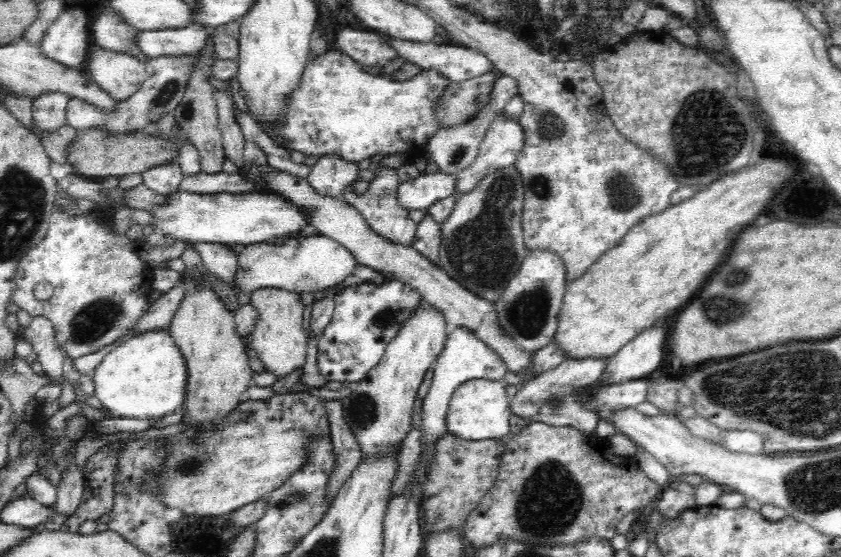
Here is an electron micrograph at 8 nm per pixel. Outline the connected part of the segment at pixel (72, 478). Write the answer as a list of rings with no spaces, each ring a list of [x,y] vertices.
[[[74,458],[68,469],[61,472],[61,481],[57,486],[55,511],[66,516],[72,516],[79,507],[83,497],[83,473],[80,472]]]

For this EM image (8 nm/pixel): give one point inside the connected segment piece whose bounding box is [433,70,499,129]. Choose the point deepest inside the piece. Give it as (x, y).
(459, 101)

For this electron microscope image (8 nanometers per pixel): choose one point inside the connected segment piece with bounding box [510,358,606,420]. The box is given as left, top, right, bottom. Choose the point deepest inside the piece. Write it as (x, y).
(570, 374)

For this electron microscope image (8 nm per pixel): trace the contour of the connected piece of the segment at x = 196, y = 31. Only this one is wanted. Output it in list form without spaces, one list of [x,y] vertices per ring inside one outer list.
[[[190,23],[175,29],[139,31],[137,45],[148,59],[157,56],[198,55],[210,30]]]

